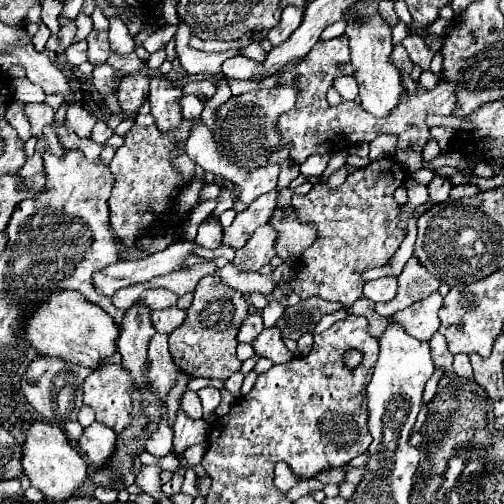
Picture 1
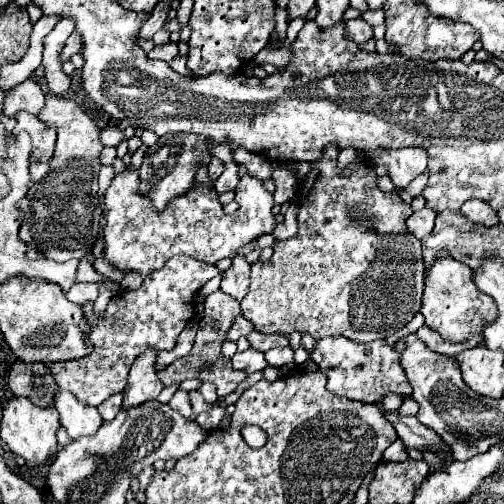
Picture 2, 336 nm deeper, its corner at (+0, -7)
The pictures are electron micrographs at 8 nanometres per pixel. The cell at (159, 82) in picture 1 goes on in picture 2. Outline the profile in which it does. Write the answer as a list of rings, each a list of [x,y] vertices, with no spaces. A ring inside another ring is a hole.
[[[167,42],[163,46],[155,46],[153,50],[147,52],[149,58],[161,58],[165,62],[171,62],[177,54],[179,54],[179,50],[177,50],[177,44],[175,42]]]

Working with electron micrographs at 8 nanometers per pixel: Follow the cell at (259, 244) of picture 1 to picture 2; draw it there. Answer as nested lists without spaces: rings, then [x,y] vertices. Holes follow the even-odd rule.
[[[127,166],[123,174],[113,178],[105,192],[105,204],[109,208],[103,230],[105,260],[113,262],[123,272],[135,270],[147,276],[149,272],[159,270],[173,254],[185,254],[215,264],[221,258],[233,258],[237,248],[259,238],[261,234],[271,234],[277,224],[271,214],[273,196],[263,188],[263,180],[257,180],[251,174],[245,174],[237,186],[235,200],[239,210],[231,216],[223,214],[221,204],[217,202],[217,192],[207,186],[191,188],[187,196],[171,200],[163,212],[151,212],[151,208],[147,208],[147,200],[137,194],[137,184],[137,170]]]

